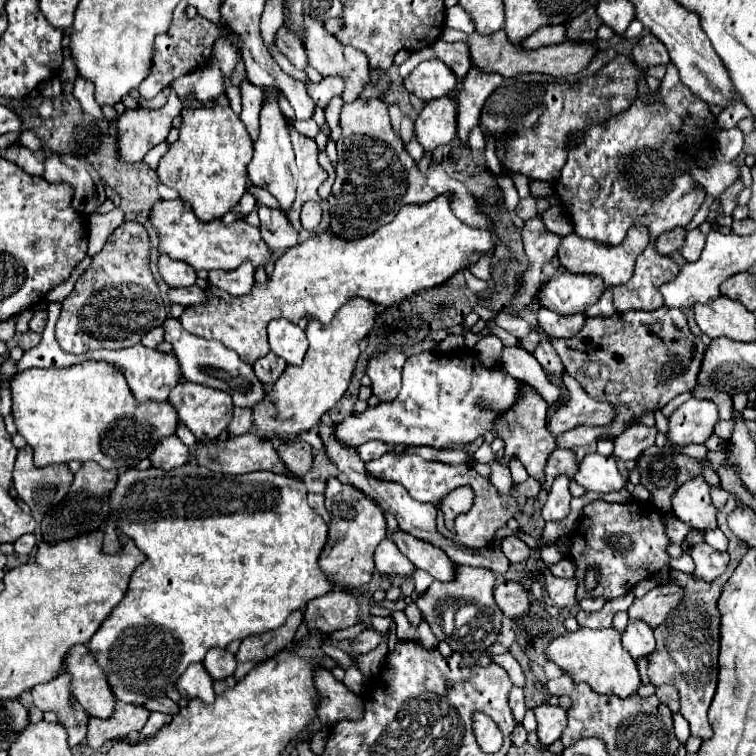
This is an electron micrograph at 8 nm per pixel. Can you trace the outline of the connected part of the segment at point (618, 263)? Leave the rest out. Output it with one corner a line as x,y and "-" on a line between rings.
642,224
632,226
626,232
626,238
622,240
622,244
618,244
618,246
608,246
608,244
600,244
596,240
580,238
576,232
572,232
572,234
564,236
562,248
558,250
558,260
566,270
570,270
574,274
598,274
606,280
606,286
618,286
618,284
626,284
632,278
636,258
648,246
648,242
650,242
650,232

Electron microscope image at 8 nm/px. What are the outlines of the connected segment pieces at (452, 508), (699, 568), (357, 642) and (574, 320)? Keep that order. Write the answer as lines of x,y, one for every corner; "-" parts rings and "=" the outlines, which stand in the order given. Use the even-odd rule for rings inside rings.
458,488
450,492
446,500
442,500
442,510
444,512
462,512
462,510
468,510
470,504
472,504
470,488
=
700,542
700,544
694,544
690,546
690,556
696,564
696,570
694,570
694,580
704,580
704,582
712,582
716,580
720,574
726,572
726,566
730,562
730,556
728,552
718,552
714,550
712,546
708,546
706,542
=
368,628
368,630
364,630
358,638
352,640
352,648
354,648
354,652
358,652
358,654
368,654
368,652
372,652
374,648
378,648
380,642
382,642
382,634
380,634
378,630
374,630
374,628
=
542,308
538,312
538,322
540,322
540,328
546,334
550,334
552,338
570,338
582,330
582,326
586,322
586,314
580,312
574,316
560,316
556,312

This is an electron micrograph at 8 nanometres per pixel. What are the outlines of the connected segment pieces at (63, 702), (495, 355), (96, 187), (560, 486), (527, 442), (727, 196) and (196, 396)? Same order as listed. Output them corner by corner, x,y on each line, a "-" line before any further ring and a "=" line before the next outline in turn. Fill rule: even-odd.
62,672
54,680
46,684
38,684
32,688
34,706
42,712
52,710
58,716
58,722
66,728
70,746
82,744
86,738
88,712
80,706
80,702
72,696
72,678
68,672
=
484,336
478,340
478,344
474,346
476,354
480,356
482,364
486,366
494,366
494,364
500,364
500,354
502,354
502,340
498,336
=
50,154
44,160
44,180
48,182
68,182
74,188
74,208
82,210
86,216
96,212
96,208
106,200
104,182
98,172
84,158
72,154
=
558,476
550,488
550,494
548,494
548,500
542,508
542,518
546,522
560,522
568,516
570,512
570,490
568,490
568,482
570,478
568,476
=
526,386
524,396
518,400
518,404
514,404
514,408
510,408
510,412
504,412
498,418
498,424
494,428
494,434
506,442
506,446
504,446
506,456
516,456
524,464
528,474
532,478
536,478
540,484
546,482
544,480
544,466
546,466
548,456
556,448
556,438
546,428
546,412
548,412
548,404
540,396
540,392
=
738,180
738,182
734,182
734,184
732,184
732,186
722,194
722,196
716,198
716,200
722,202
722,208
724,208
726,214
734,210
734,206
736,206
736,194
738,194
742,188
744,188
744,184
=
180,382
172,388
168,400
178,410
180,422
186,424
200,442
212,442
214,438
218,438
228,428
228,424
232,420
234,404
232,404
230,396
226,396
226,392
218,392
216,388
210,388
210,386

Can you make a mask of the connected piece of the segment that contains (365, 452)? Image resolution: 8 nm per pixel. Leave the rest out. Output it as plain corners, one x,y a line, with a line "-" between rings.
370,440
370,442
362,444
362,446
358,446
358,452
360,452
364,462
376,460
376,458
380,458
382,454
386,454
390,450
392,450
392,446
388,446
386,442
380,442
380,440

